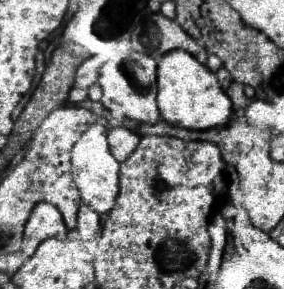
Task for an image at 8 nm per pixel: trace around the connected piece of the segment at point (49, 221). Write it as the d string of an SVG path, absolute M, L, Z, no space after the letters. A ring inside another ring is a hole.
M38 202L26 222L22 252L32 256L36 246L46 238L64 238L68 232L62 214L50 202Z

